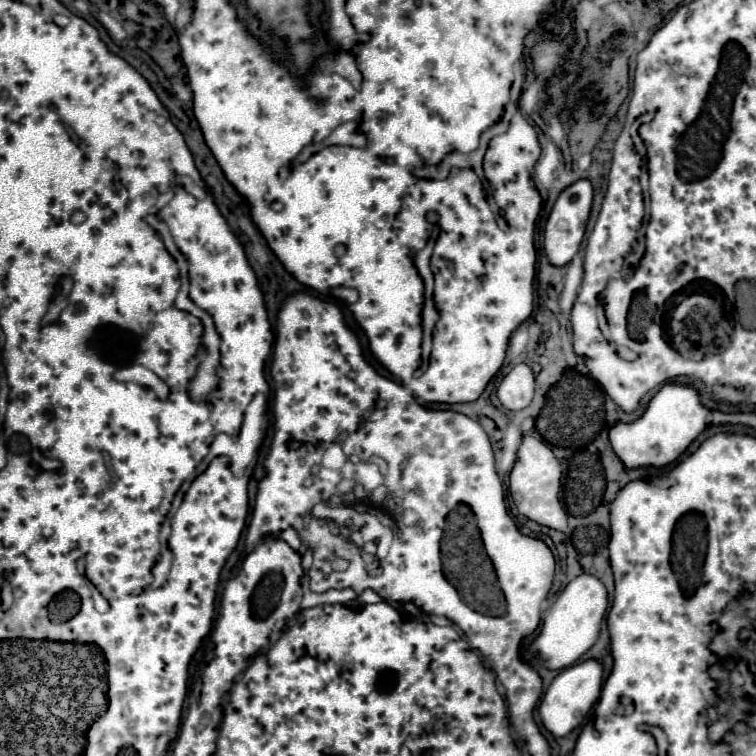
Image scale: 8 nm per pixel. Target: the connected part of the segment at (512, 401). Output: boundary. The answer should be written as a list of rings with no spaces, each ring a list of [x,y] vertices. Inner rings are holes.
[[[526,363],[516,365],[498,385],[496,391],[504,409],[518,411],[530,405],[534,395],[534,375]]]

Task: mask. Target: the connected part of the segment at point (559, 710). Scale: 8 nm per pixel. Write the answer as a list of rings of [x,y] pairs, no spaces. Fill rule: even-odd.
[[[594,659],[576,663],[568,669],[562,669],[556,679],[550,683],[550,687],[546,689],[538,713],[542,719],[542,725],[554,735],[554,737],[564,737],[568,735],[574,727],[578,727],[584,717],[588,715],[588,711],[592,709],[592,705],[596,703],[596,699],[600,697],[600,689],[602,689],[602,665]]]

